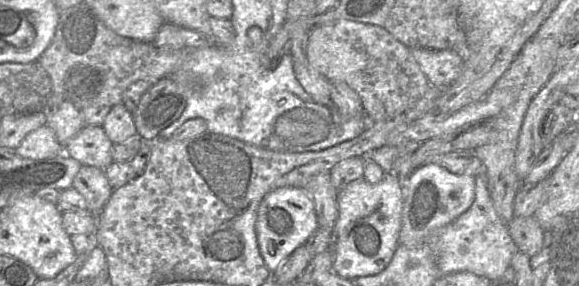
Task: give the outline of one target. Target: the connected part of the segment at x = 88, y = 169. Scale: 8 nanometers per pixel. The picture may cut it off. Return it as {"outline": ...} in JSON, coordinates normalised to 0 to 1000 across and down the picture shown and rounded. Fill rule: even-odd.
{"outline":[[[142,577],[123,654],[145,689],[152,741],[164,755],[171,752],[197,664],[180,594],[152,577]]]}

